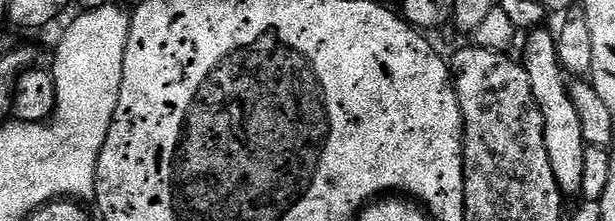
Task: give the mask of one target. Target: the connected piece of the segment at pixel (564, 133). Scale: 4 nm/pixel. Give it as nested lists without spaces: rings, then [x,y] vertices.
[[[534,29],[526,36],[526,52],[520,55],[528,73],[528,81],[532,81],[532,93],[540,105],[540,113],[544,117],[544,145],[548,145],[548,161],[552,161],[552,173],[556,173],[556,181],[563,192],[581,192],[584,177],[584,153],[586,142],[584,133],[580,133],[580,117],[576,113],[576,105],[572,105],[572,97],[558,60],[558,40],[555,32]]]

